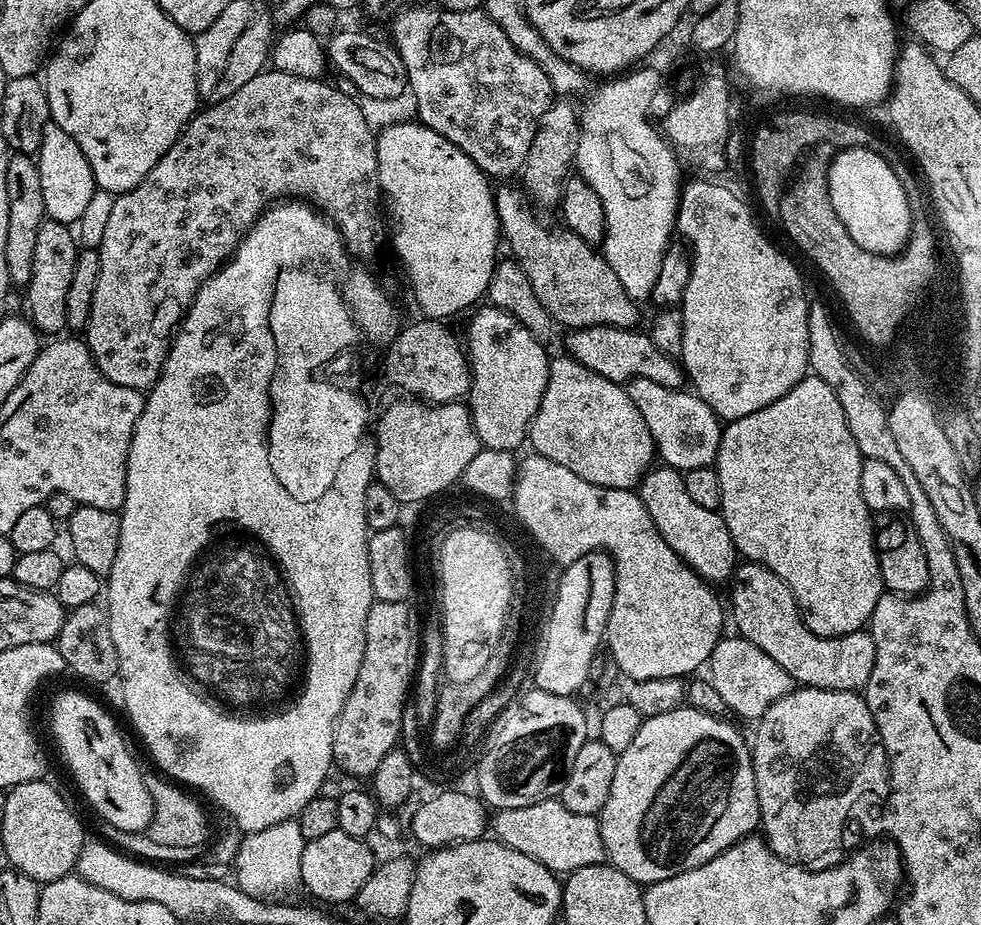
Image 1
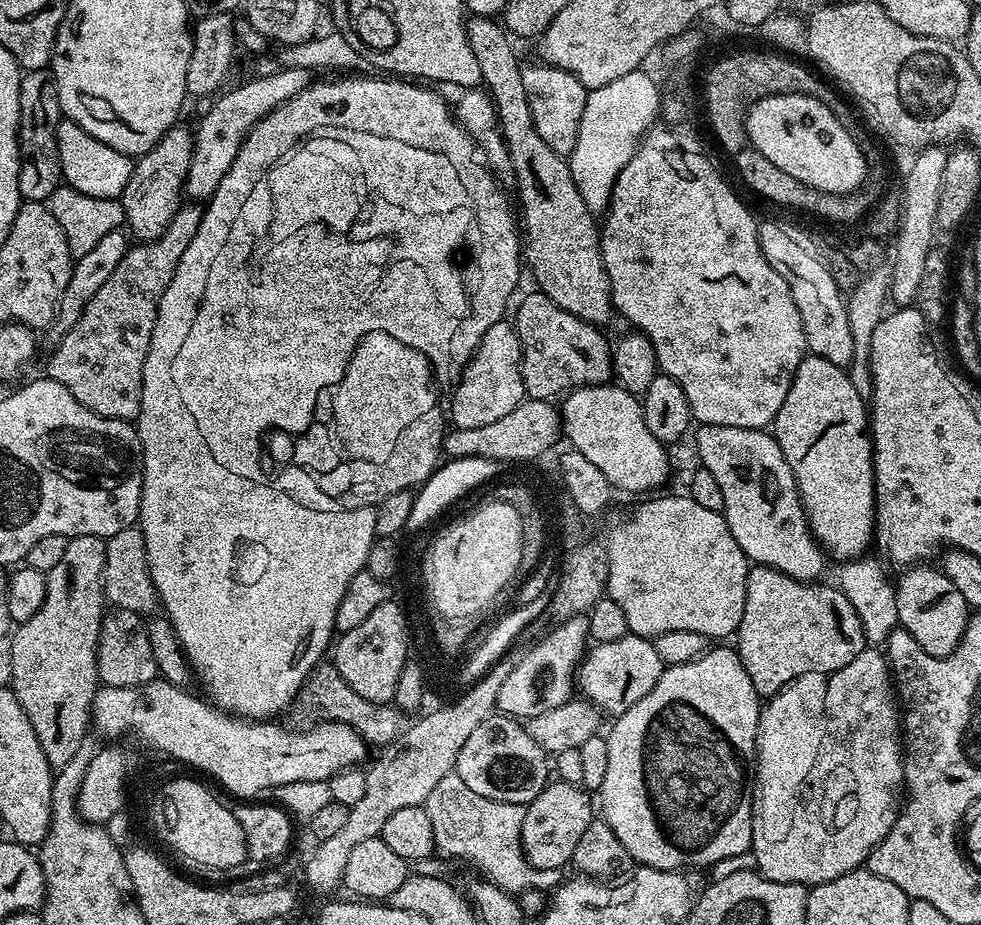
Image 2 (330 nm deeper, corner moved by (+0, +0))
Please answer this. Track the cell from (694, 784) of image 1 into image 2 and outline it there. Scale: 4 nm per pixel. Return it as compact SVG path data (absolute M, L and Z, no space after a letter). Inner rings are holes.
M709 647L705 656L699 656L685 664L673 664L665 667L663 674L658 678L654 690L646 694L634 706L630 706L621 716L611 721L612 729L606 732L608 741L608 763L606 778L602 781L598 793L598 808L602 811L602 819L618 834L618 842L626 846L637 865L645 868L657 868L667 872L693 870L692 868L711 869L713 864L724 858L734 858L743 852L749 851L752 846L752 785L754 783L754 765L756 762L756 731L760 725L761 697L756 695L754 682L750 682L750 674L746 674L746 666L742 666L740 655L735 647Z

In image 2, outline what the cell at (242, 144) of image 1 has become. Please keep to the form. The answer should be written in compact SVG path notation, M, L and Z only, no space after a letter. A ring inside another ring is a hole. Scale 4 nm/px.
M188 202L179 207L173 214L165 232L157 240L136 242L129 247L128 253L118 262L114 274L106 278L106 282L94 298L82 310L82 318L74 322L74 326L65 336L59 337L56 349L48 360L47 375L54 382L62 382L82 406L94 410L94 414L114 418L115 420L135 421L142 406L142 370L146 362L146 354L150 350L150 334L154 330L154 318L158 314L158 302L162 294L166 294L166 286L170 286L170 278L174 270L178 270L178 262L186 246L190 246L190 238L198 234L198 226L204 217L201 205Z

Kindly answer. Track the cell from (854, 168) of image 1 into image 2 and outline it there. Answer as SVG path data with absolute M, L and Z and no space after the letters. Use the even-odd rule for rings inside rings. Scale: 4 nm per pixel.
M801 93L764 96L747 105L744 118L747 143L782 170L819 192L845 196L860 187L867 162L857 144L826 105Z

